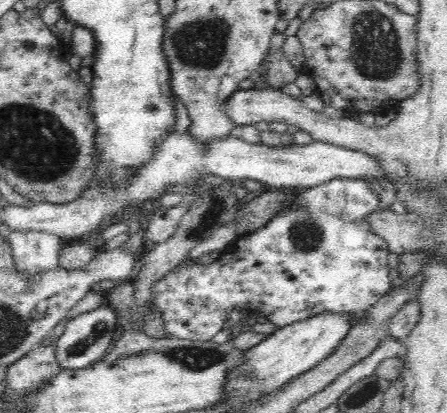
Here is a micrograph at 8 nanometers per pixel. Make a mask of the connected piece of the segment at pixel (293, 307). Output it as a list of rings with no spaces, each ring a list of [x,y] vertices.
[[[332,179],[322,185],[310,187],[306,191],[300,191],[294,195],[294,203],[288,205],[288,209],[282,209],[281,214],[276,214],[266,225],[260,226],[257,230],[248,234],[237,236],[222,251],[221,256],[210,265],[197,265],[195,263],[182,263],[176,269],[171,270],[164,279],[156,282],[151,289],[154,305],[160,310],[164,329],[168,338],[180,338],[192,341],[211,340],[218,331],[227,326],[225,321],[228,318],[230,310],[234,307],[241,307],[245,312],[259,311],[261,319],[274,323],[277,329],[287,325],[304,321],[320,313],[354,313],[362,315],[366,309],[370,309],[380,297],[386,295],[391,290],[392,281],[389,277],[390,267],[388,266],[389,249],[387,243],[372,232],[370,224],[366,217],[378,212],[379,209],[378,195],[370,189],[365,181],[356,179]]]

